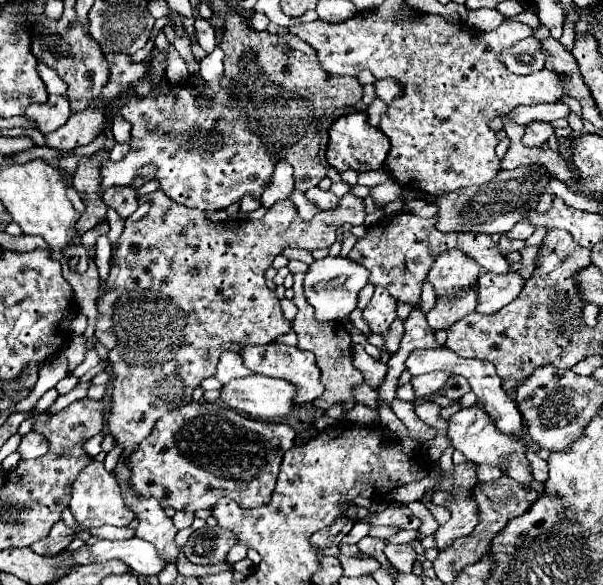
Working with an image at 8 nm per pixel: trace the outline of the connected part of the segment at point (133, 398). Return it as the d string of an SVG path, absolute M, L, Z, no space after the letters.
M155 190L141 196L139 208L125 220L123 234L119 236L113 254L109 278L105 280L105 290L97 298L95 338L109 350L107 362L113 372L107 428L115 440L115 446L123 450L115 468L115 478L121 486L127 508L135 514L139 522L135 536L155 544L155 548L167 562L175 562L179 554L179 548L173 540L177 528L173 520L167 518L165 510L159 506L157 500L143 500L141 494L133 490L133 486L129 484L131 466L127 464L127 458L151 434L153 424L165 414L165 408L175 410L191 402L191 394L201 384L201 380L215 374L221 352L231 350L241 354L245 346L271 344L279 336L291 332L291 322L287 322L287 318L283 316L279 298L265 286L263 278L273 258L285 246L310 252L317 248L329 248L337 240L339 226L343 226L345 222L349 222L351 226L363 224L363 212L363 200L353 194L345 194L335 210L319 212L309 222L297 216L297 210L289 200L279 200L277 204L273 204L261 220L211 222L201 210L177 204L167 198L163 190Z

